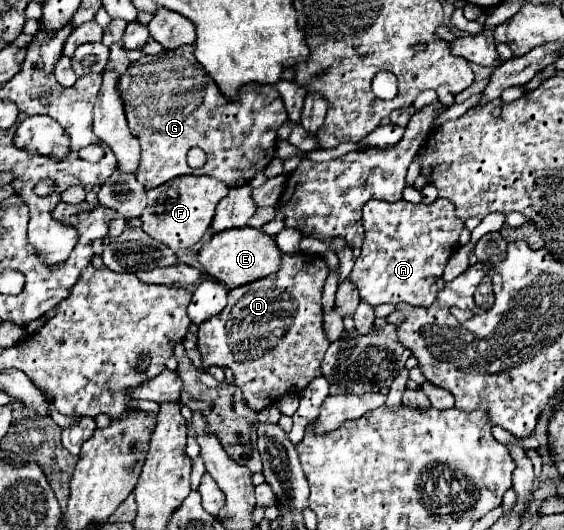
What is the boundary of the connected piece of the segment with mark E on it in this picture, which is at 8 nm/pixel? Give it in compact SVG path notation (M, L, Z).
M240 227L220 231L220 235L212 235L198 251L198 261L210 277L232 289L276 273L280 267L280 255L282 253L270 235L254 227Z

